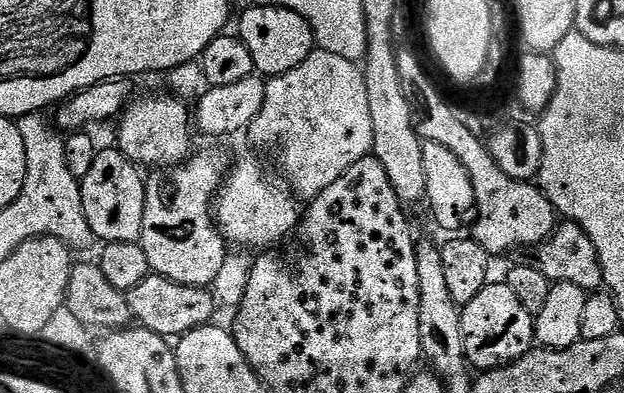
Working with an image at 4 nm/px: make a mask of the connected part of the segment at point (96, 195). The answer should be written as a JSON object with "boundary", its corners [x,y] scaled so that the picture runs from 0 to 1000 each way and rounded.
{"boundary":[[[163,374],[154,394],[154,415],[147,415],[147,435],[130,453],[135,547],[159,616],[226,616],[234,466],[229,443],[221,440],[226,440],[223,422],[204,405],[194,379]]]}

